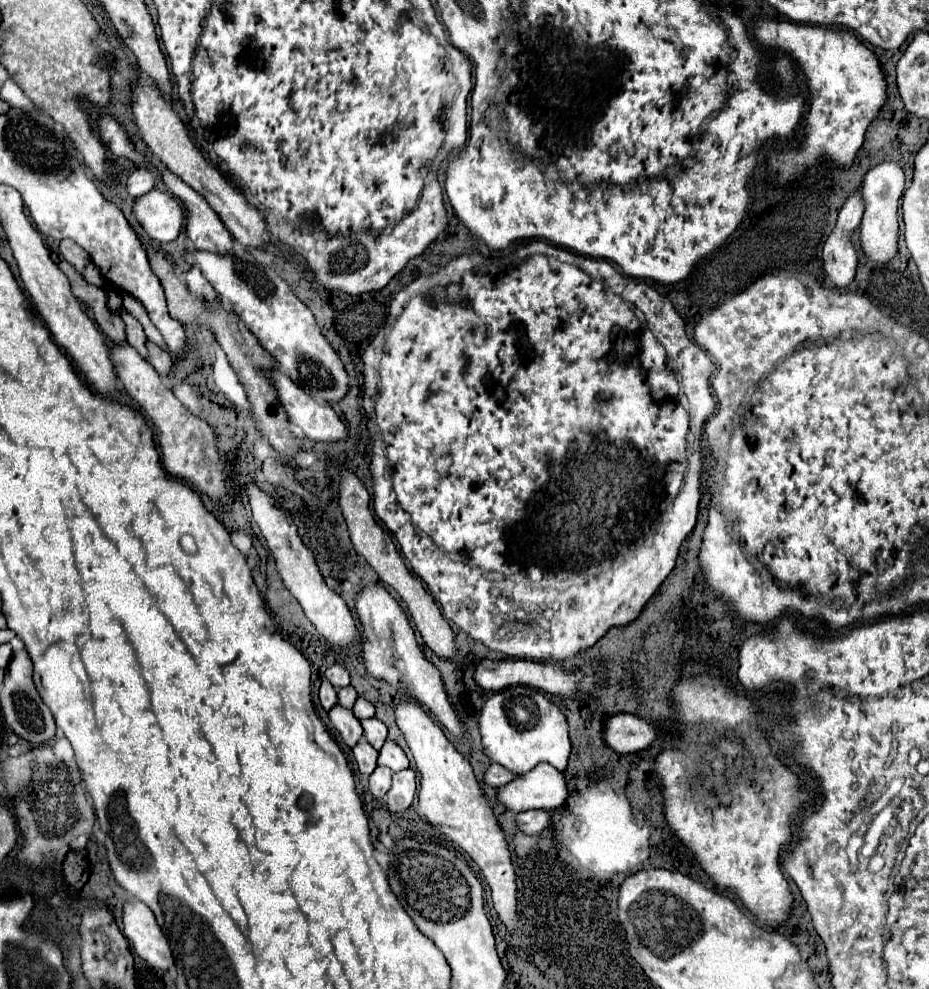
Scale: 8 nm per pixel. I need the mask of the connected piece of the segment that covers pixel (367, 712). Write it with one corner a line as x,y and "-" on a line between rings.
358,698
358,700
356,700
356,704
354,704
354,708
352,708
352,712
354,712
354,716
356,716
358,720
372,718
372,716
374,716
374,706
372,706
368,700

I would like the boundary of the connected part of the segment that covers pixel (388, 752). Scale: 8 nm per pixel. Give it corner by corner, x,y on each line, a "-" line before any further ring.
388,740
380,750
378,766
388,766
392,772
400,772
400,770
408,768
408,758
406,758
406,754
402,752
402,748
398,744

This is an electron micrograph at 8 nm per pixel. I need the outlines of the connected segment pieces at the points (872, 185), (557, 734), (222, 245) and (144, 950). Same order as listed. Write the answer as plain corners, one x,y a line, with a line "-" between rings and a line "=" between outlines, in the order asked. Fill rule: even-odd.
882,162
882,164
870,168
870,172
864,178
862,194
864,194
866,210
864,210
864,218
860,224
860,242
862,242
864,254
878,264
892,260
898,252
898,246
896,246
896,240
898,240
898,206
900,206
900,198
904,194
904,186
906,186
904,170
896,162
=
512,686
494,694
484,704
478,726
482,734
484,752
492,762
496,762
496,764
490,764
484,776
484,782
490,786
502,788
502,784
512,782
516,774
524,774
540,762
550,762
558,770
566,768
566,762
572,750
566,716
558,710
556,704
552,704
538,690
534,692
526,686
-
506,768
512,772
508,772
=
162,168
162,180
168,186
168,190
176,198
182,200
182,204
188,212
186,234
194,242
196,250
206,250
206,252
220,254
220,256
232,254
234,236
222,224
218,214
208,206
208,202
166,168
=
128,902
124,906
124,934
132,950
154,970
170,970
174,966
170,944
144,902

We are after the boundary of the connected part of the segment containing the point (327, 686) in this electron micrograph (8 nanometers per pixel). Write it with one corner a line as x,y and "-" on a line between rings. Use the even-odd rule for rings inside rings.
322,680
322,684
320,684
320,704
322,704
324,710
330,710
332,706
338,704
336,690
334,690
334,686
328,680

